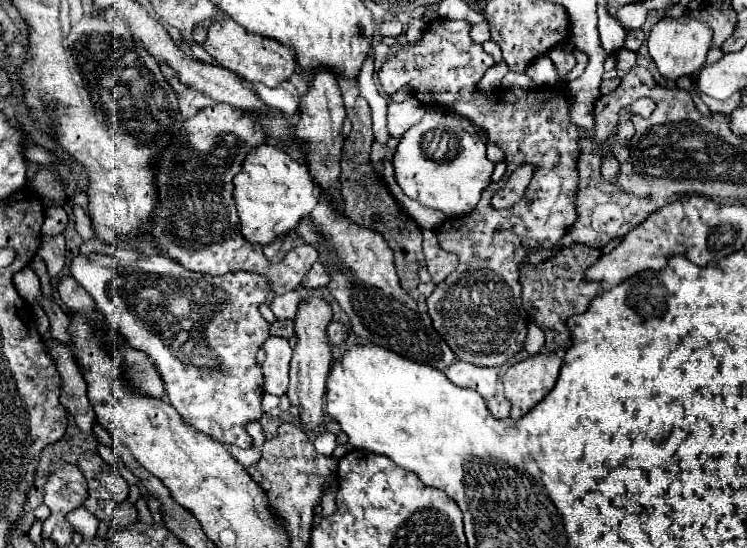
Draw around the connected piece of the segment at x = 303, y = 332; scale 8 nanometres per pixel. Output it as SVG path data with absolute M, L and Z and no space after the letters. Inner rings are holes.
M311 289L309 291L309 299L301 301L297 317L295 317L295 335L297 335L297 345L293 347L293 357L291 357L291 383L289 383L289 391L287 397L291 399L291 405L295 405L299 409L299 417L301 423L315 431L321 427L321 417L323 417L323 395L325 395L325 379L329 373L329 365L331 365L331 347L327 341L327 325L333 319L333 311L329 307L327 301L323 301L323 297Z

